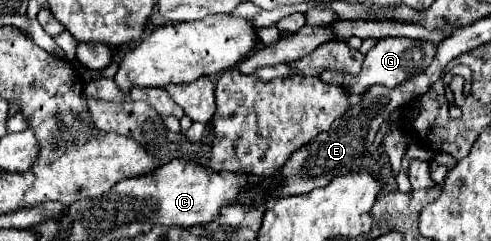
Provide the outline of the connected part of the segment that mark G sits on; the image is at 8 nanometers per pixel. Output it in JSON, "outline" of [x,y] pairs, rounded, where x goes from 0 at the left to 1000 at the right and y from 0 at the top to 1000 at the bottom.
{"outline":[[[796,154],[796,162],[776,162],[747,228],[739,253],[739,286],[731,311],[703,320],[703,369],[711,386],[739,386],[756,353],[780,353],[780,361],[809,361],[813,344],[837,328],[837,311],[853,311],[866,295],[886,228],[886,187],[878,170],[857,170],[857,162],[833,162],[833,154]]]}

